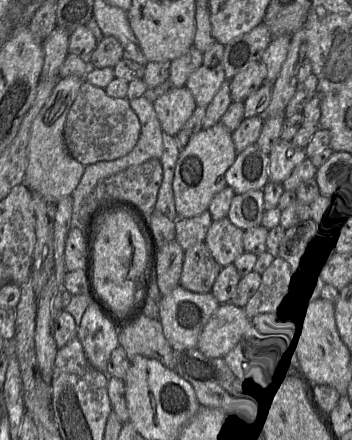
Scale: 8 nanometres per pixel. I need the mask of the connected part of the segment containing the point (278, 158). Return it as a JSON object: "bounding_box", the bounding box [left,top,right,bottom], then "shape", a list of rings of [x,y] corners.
{"bounding_box":[269,139,306,183],"shape":[[[280,139],[269,153],[269,181],[283,183],[306,158],[306,150]]]}

